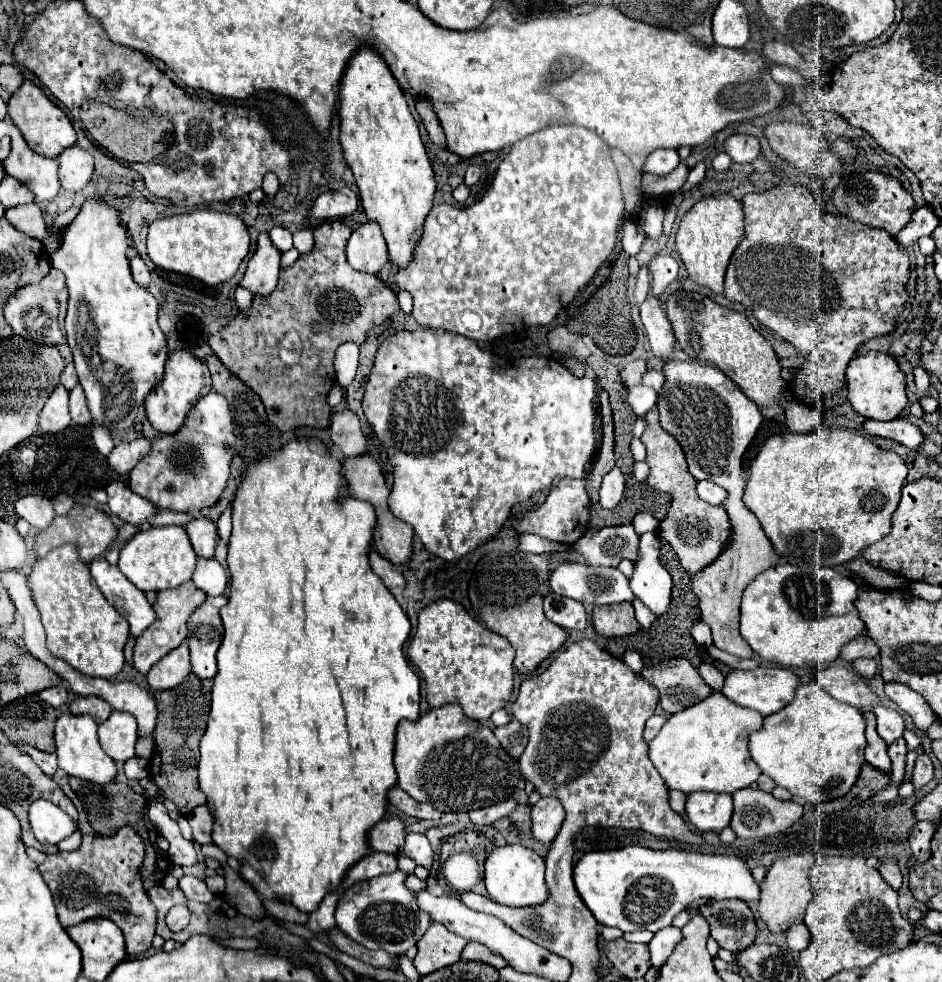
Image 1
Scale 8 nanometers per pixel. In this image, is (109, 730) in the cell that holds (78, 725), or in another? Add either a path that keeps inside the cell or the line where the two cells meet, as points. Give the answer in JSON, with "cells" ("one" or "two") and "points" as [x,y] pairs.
{"cells":"two","points":[[98,725],[98,739],[101,748],[109,755],[109,758],[112,758],[116,763]]}

